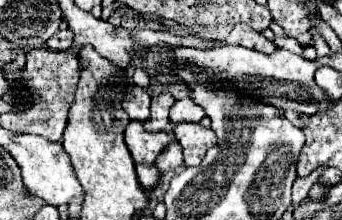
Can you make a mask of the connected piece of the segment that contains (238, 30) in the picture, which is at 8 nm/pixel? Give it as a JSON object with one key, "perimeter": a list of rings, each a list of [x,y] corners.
{"perimeter":[[[236,25],[230,31],[230,35],[226,37],[226,41],[232,43],[232,45],[242,45],[242,47],[248,47],[248,49],[256,49],[260,53],[276,51],[276,45],[272,41],[268,41],[262,33],[252,31],[248,25]]]}

